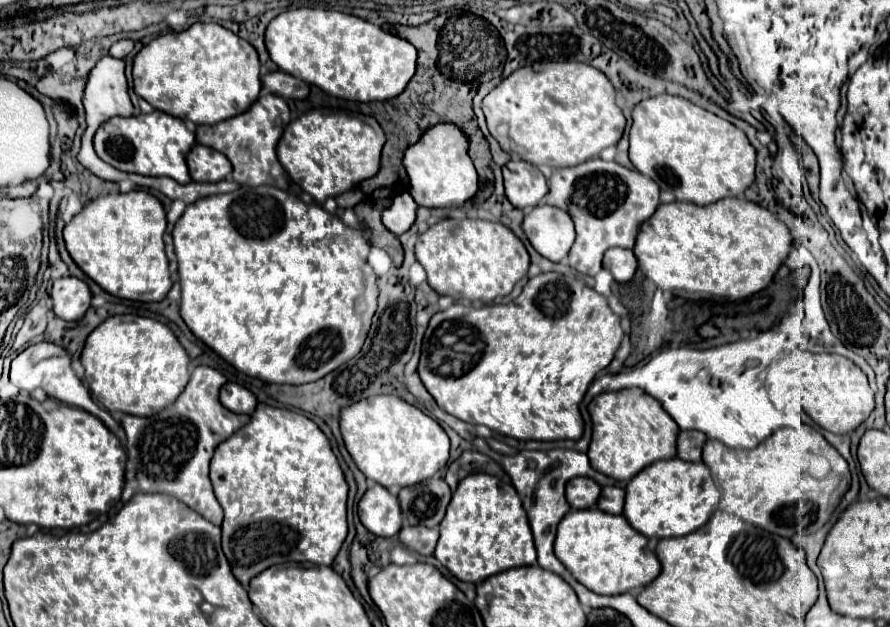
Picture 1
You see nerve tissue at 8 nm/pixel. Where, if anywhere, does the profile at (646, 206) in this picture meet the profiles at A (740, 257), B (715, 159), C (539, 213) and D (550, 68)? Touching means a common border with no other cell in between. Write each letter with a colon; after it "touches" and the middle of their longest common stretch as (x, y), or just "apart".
A: touches (642, 224)
B: touches (648, 176)
C: touches (571, 220)
D: touches (579, 164)

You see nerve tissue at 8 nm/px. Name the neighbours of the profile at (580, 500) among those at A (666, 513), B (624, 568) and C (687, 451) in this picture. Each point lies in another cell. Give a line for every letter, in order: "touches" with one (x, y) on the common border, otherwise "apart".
A: apart
B: touches (583, 508)
C: apart

